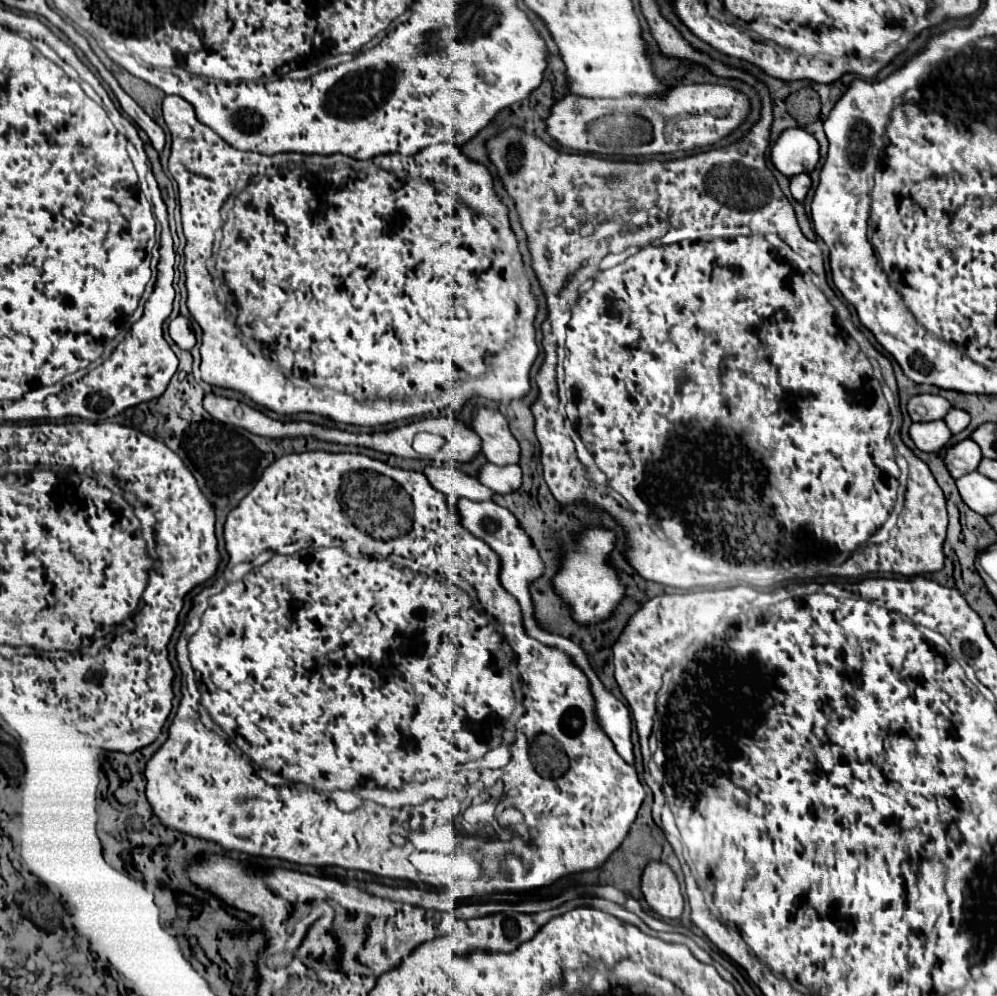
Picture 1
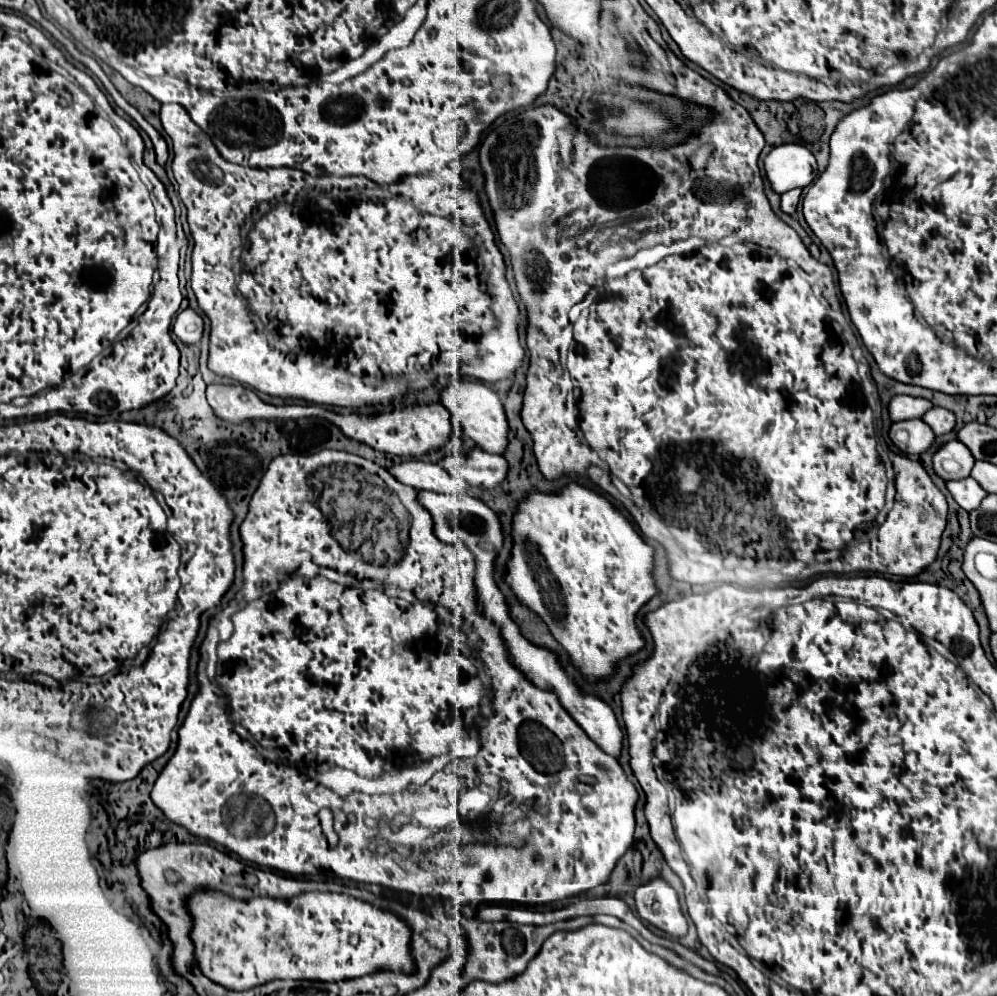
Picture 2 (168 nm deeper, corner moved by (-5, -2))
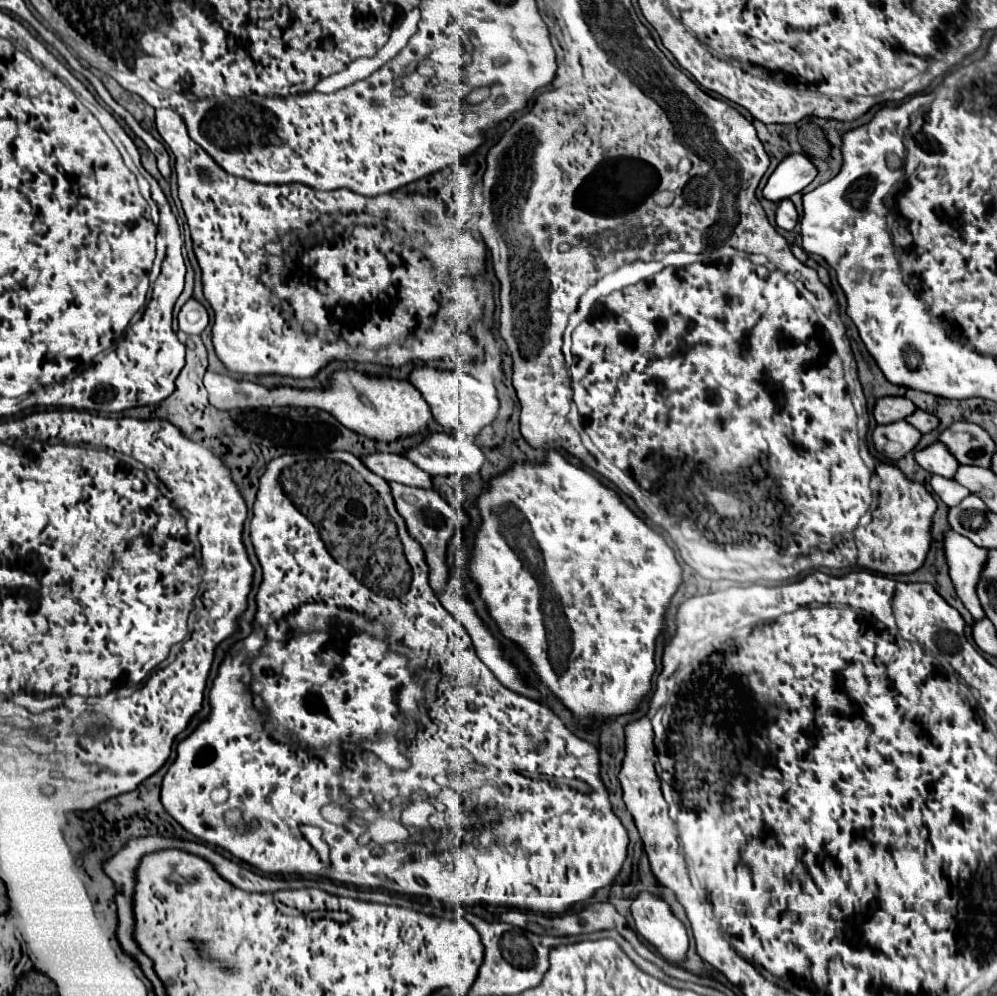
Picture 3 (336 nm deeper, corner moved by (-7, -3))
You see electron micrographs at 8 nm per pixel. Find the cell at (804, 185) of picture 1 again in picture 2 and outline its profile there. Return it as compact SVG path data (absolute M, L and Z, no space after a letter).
M791 189L791 191L783 193L781 195L781 209L785 213L795 213L797 203L799 203L799 197L801 197L801 189Z

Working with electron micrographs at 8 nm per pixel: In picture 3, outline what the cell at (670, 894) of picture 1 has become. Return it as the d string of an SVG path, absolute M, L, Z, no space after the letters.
M641 892L631 904L631 914L635 920L635 932L655 946L667 962L677 964L687 958L687 930L673 916L665 900L649 892Z

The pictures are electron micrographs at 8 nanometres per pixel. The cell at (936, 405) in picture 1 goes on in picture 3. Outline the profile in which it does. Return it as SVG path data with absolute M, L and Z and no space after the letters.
M899 396L879 398L873 408L873 418L877 424L891 424L897 420L905 420L909 414L913 414L913 410L917 408L907 398L899 398Z

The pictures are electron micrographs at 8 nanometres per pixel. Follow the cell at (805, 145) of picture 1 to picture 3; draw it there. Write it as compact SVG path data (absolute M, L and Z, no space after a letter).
M791 154L781 160L777 170L769 176L763 198L771 202L781 202L801 192L817 176L817 168L805 154Z

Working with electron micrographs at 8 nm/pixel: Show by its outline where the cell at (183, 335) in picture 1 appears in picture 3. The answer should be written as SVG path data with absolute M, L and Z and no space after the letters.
M189 298L181 308L177 320L179 320L179 330L187 334L201 334L209 322L209 316L201 302L197 302L195 298Z

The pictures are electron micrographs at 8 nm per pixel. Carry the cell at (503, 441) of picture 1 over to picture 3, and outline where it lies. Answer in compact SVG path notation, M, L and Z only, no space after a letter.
M419 366L409 374L409 382L421 392L423 400L429 404L433 418L445 426L453 428L455 432L477 436L481 432L493 434L493 420L499 410L499 400L493 384L481 384L473 376L465 374L463 370L435 370L429 366Z

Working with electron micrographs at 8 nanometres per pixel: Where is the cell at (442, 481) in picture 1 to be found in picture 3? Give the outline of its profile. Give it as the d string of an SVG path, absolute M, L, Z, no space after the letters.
M373 452L361 458L361 462L385 478L387 482L399 482L405 486L417 486L417 488L431 488L431 476L427 476L421 468L413 466L407 458L397 454L383 454Z

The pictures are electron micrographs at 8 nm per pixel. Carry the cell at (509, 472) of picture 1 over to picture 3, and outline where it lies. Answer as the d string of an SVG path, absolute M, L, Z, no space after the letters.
M431 432L427 438L403 452L415 466L431 476L473 476L487 464L483 450L469 438Z

